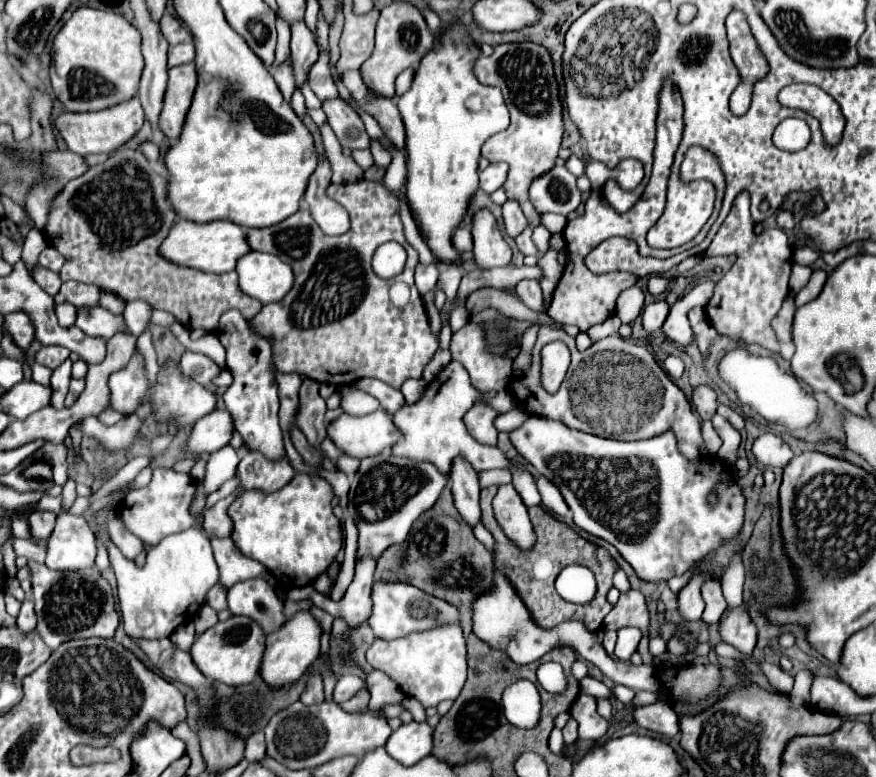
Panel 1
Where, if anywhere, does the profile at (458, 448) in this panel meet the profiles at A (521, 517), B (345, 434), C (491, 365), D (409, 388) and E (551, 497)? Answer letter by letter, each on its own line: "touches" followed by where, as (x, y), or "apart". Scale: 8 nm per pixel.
A: touches (519, 495)
B: touches (399, 432)
C: touches (469, 375)
D: touches (419, 399)
E: touches (539, 492)

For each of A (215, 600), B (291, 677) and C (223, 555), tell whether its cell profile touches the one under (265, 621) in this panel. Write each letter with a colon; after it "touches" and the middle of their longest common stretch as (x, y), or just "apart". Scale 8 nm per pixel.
A: touches (226, 600)
B: touches (277, 628)
C: touches (244, 580)

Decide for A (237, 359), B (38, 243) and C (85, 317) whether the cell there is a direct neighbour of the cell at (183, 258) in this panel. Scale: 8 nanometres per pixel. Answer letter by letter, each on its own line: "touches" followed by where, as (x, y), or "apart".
A: apart
B: apart
C: apart

